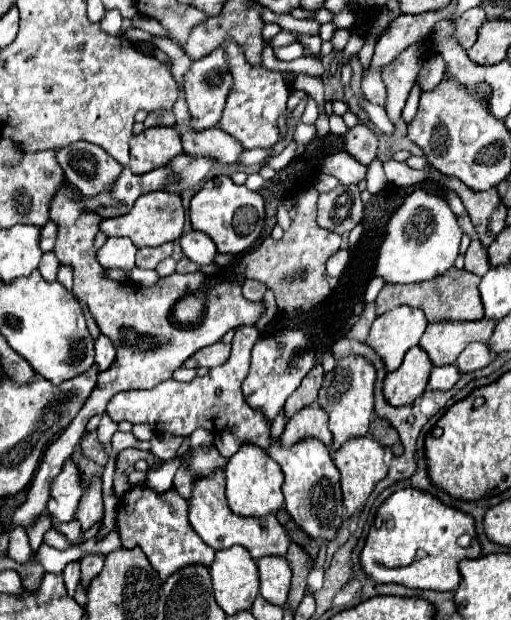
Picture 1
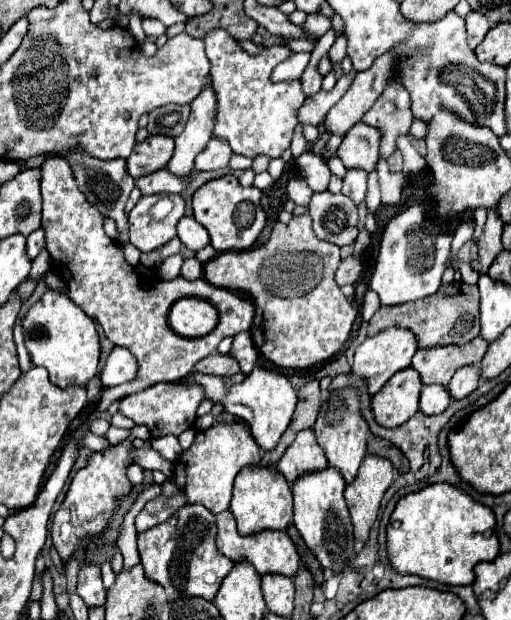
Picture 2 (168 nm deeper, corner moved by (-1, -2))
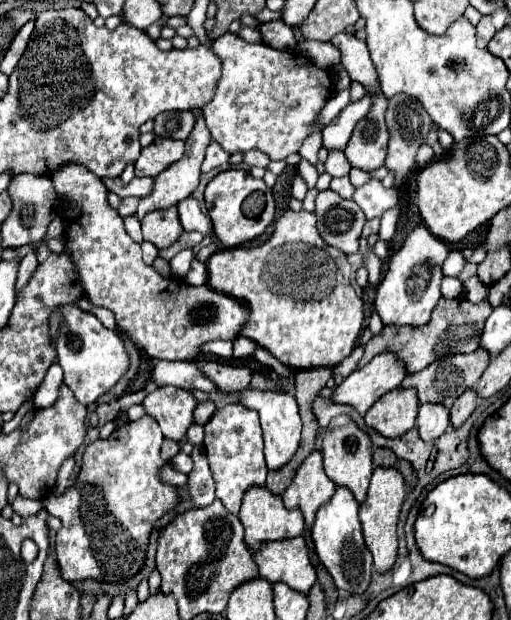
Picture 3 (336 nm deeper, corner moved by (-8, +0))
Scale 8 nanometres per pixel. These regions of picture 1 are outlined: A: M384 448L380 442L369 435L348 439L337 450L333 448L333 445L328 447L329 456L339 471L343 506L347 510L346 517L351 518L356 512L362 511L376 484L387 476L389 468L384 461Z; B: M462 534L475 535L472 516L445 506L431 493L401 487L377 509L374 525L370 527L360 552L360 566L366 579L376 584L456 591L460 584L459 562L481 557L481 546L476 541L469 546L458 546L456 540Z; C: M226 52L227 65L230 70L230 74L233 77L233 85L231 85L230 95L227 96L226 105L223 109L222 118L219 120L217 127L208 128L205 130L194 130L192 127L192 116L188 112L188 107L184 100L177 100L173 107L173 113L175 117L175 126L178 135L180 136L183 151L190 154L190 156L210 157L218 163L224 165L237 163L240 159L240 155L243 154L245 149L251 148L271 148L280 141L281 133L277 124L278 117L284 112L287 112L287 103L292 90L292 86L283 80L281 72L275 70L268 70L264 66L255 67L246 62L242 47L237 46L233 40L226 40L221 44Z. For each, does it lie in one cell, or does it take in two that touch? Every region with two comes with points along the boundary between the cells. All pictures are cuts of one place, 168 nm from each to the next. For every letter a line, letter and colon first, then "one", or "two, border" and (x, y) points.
A: one
B: one
C: two, border (218, 125), (222, 130), (229, 133), (244, 149)

